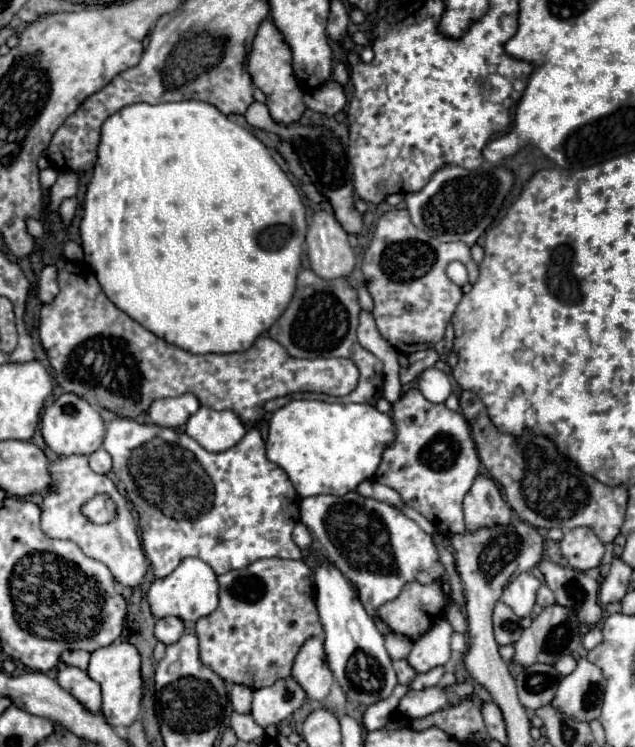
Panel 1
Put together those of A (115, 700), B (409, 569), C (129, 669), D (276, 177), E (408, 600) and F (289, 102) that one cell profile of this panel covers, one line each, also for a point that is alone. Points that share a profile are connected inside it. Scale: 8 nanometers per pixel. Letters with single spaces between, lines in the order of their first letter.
A C
B
D
E
F

